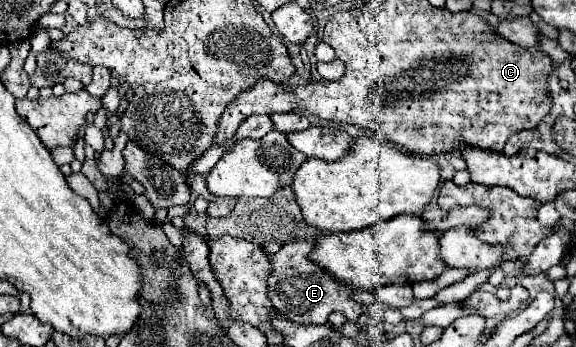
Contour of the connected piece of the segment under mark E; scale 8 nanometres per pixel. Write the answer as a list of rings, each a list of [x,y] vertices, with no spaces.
[[[294,241],[280,247],[276,255],[272,255],[272,271],[268,277],[268,297],[272,307],[280,311],[286,319],[302,325],[326,325],[328,315],[340,311],[350,319],[350,295],[352,289],[338,283],[334,277],[326,275],[318,265],[310,263],[308,253],[312,251],[314,243],[308,241]]]

